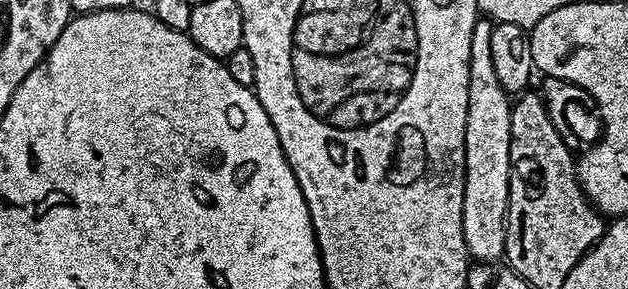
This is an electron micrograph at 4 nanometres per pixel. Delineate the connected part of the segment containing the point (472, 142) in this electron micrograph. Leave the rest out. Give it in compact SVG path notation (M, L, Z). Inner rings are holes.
M480 17L472 29L472 53L468 61L468 117L466 118L466 180L464 181L464 241L471 260L492 263L503 258L506 249L506 210L510 192L510 109L511 96L496 78L492 65L491 20Z

